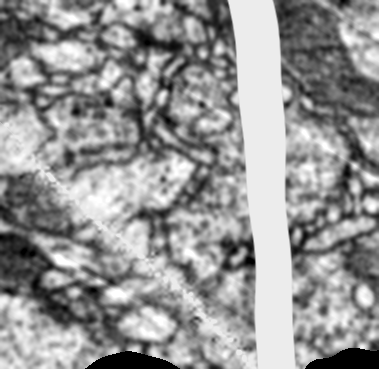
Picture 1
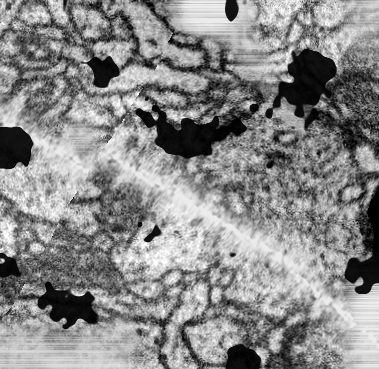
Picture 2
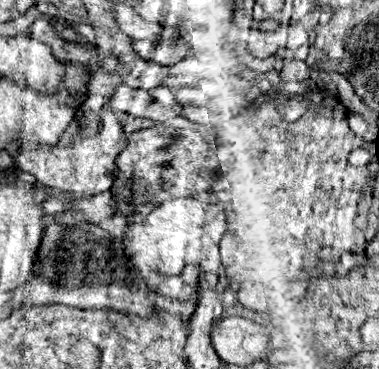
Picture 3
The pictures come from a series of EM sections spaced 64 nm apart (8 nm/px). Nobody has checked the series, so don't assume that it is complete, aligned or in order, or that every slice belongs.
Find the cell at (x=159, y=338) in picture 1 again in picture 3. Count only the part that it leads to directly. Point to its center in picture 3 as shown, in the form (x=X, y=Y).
(x=239, y=341)

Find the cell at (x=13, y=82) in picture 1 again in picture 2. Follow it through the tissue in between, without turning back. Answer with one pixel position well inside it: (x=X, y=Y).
(x=83, y=110)

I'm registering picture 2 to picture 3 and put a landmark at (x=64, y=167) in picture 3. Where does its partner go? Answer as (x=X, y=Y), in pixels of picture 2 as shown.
(x=38, y=193)

